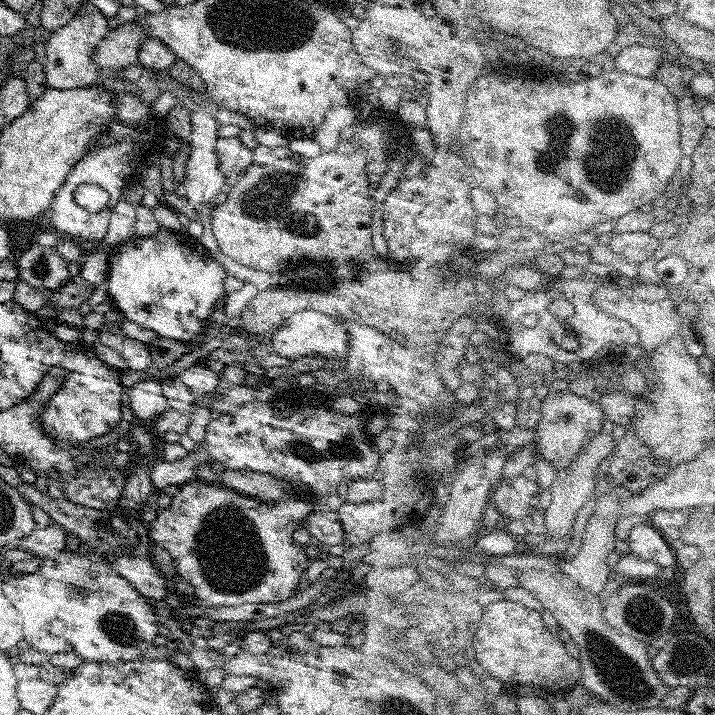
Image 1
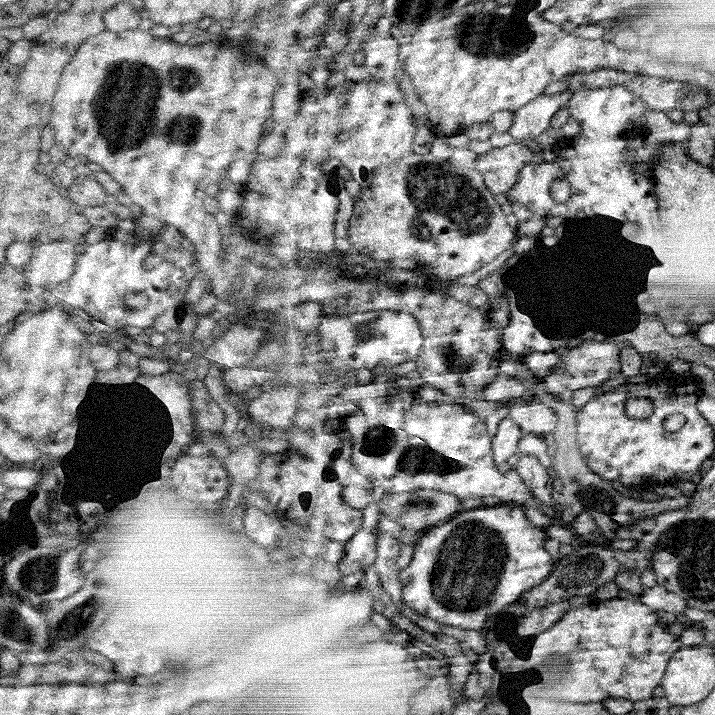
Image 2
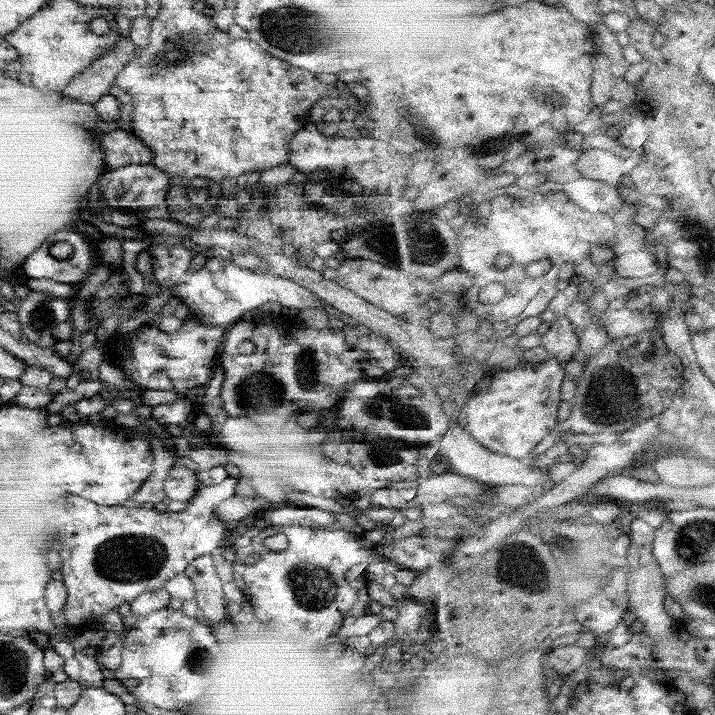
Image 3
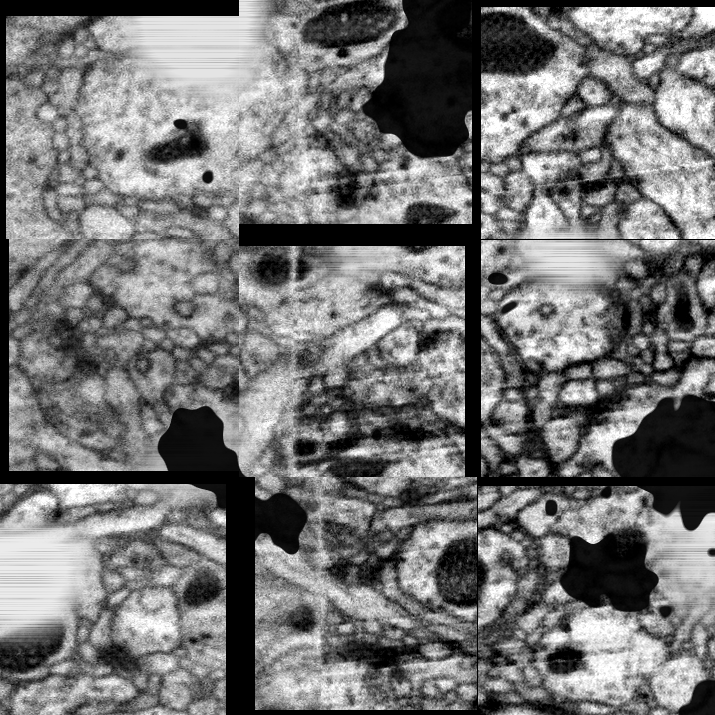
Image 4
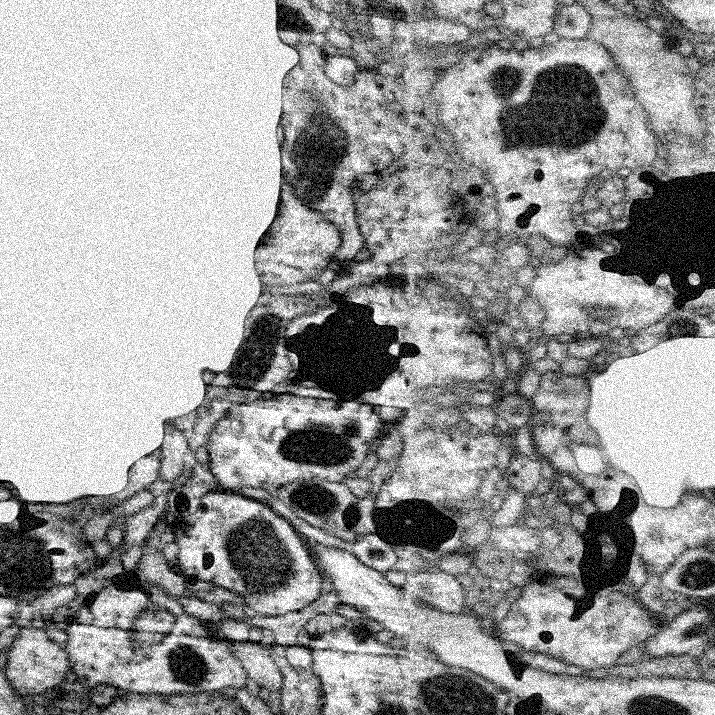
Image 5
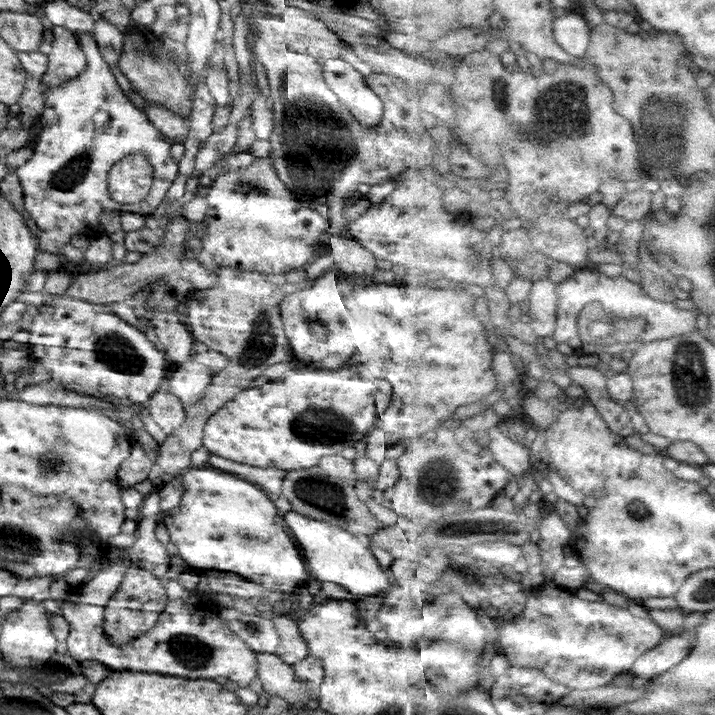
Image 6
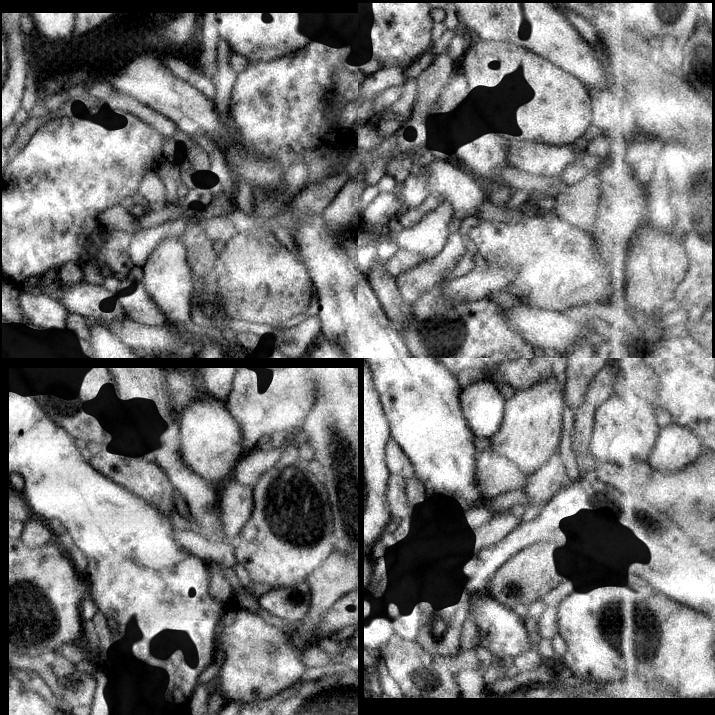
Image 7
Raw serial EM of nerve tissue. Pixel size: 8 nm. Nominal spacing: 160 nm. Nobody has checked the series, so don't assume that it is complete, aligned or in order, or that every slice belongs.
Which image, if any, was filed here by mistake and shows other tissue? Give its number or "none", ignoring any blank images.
7

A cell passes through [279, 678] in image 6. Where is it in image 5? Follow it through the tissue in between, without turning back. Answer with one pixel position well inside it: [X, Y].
[257, 665]

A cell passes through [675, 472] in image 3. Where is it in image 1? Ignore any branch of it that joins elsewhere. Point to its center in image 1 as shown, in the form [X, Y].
[647, 543]

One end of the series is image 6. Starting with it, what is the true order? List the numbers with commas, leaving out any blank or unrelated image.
6, 5, 2, 1, 4, 3

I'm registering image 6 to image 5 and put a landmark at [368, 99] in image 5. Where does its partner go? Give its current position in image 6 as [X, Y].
[371, 114]

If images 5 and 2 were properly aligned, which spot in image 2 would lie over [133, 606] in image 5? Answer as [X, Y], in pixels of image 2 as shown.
[595, 613]

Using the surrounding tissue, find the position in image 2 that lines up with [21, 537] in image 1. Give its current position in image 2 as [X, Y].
[677, 592]

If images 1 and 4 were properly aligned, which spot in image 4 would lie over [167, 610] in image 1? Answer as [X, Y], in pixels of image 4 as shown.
[508, 644]

